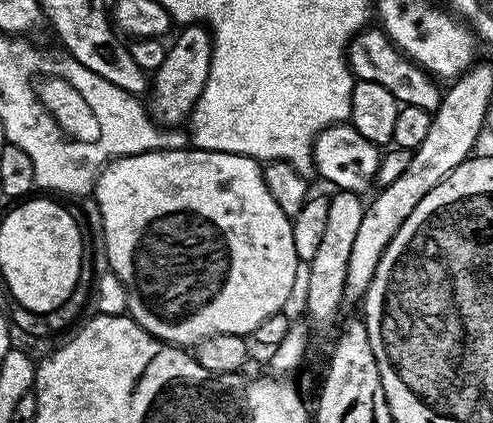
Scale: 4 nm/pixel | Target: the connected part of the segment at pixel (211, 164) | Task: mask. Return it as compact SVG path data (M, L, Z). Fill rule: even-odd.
M187 146L185 148L162 148L158 152L141 152L135 156L122 156L112 160L101 172L94 183L92 200L98 203L98 216L102 219L102 236L106 239L106 256L110 259L109 271L118 276L126 288L126 312L141 328L148 330L157 340L175 346L197 346L202 340L213 336L238 335L249 337L272 314L283 311L294 292L294 283L299 283L298 267L300 261L296 246L292 243L291 217L276 206L276 198L268 190L262 177L263 165L250 156L241 156L231 152L213 152L203 148Z

